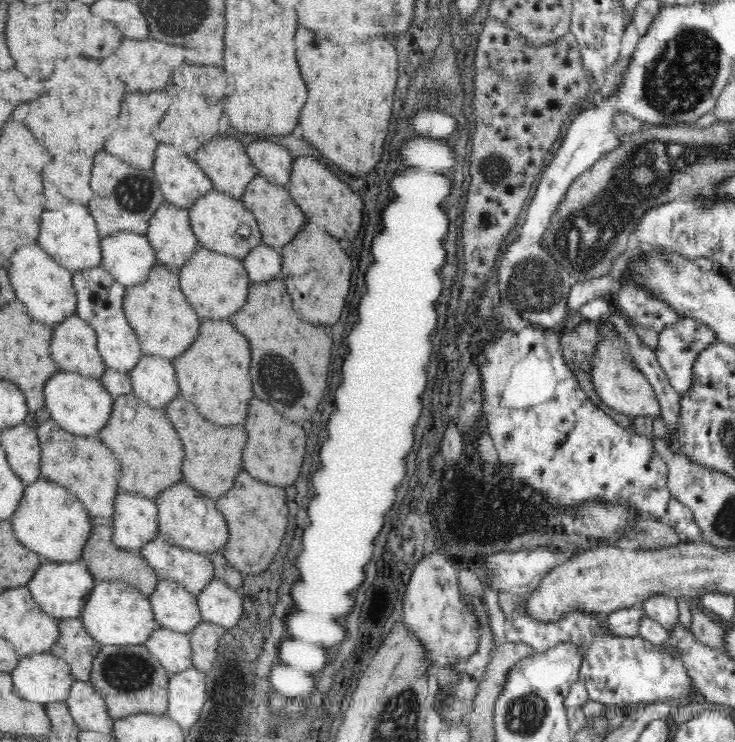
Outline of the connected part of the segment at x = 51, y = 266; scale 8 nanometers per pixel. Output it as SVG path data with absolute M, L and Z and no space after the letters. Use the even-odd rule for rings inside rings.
M34 244L24 250L20 248L12 253L9 260L8 277L15 290L16 300L21 302L30 317L54 327L68 316L76 315L77 300L71 271L56 262L41 246Z

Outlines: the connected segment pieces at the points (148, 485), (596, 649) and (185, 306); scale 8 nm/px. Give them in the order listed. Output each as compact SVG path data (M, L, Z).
M134 393L122 394L114 398L110 420L106 426L98 433L99 440L118 457L120 462L120 472L118 476L117 490L140 494L143 497L153 499L158 498L160 492L164 492L170 485L182 480L183 450L182 442L178 438L178 433L174 430L174 425L170 419L166 418L165 409L154 409L146 402L141 401Z
M530 588L515 591L515 617L506 628L505 638L510 643L525 643L534 648L535 653L544 653L559 642L577 642L584 646L585 659L580 667L579 681L586 688L589 700L600 702L603 715L607 720L613 718L612 710L606 709L610 704L636 706L636 702L672 702L681 700L682 705L690 705L691 693L694 689L686 668L678 658L672 658L661 645L651 644L644 637L619 637L608 633L608 615L598 613L584 615L582 611L572 611L564 619L557 622L540 623L530 618L523 610L523 602L530 596Z
M159 263L150 270L142 284L126 286L123 297L123 314L136 335L144 355L159 356L172 361L186 352L198 336L200 318L187 302L178 284L176 270Z

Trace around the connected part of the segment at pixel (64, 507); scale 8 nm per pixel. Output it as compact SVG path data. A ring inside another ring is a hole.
M44 478L25 485L20 504L18 504L18 508L15 508L14 514L12 514L9 520L16 538L27 549L38 553L43 560L61 561L62 563L69 563L82 557L82 548L84 548L86 538L90 536L90 528L92 528L90 514L83 503L79 501L79 498L57 482Z

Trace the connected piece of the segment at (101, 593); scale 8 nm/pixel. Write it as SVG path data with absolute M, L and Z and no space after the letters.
M119 579L96 580L79 618L88 634L100 645L145 645L158 626L148 596Z

